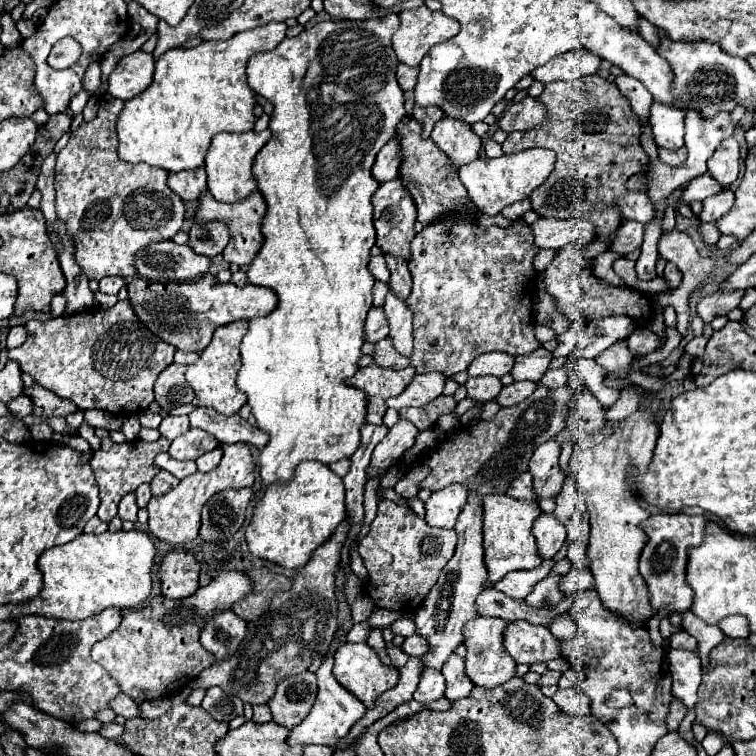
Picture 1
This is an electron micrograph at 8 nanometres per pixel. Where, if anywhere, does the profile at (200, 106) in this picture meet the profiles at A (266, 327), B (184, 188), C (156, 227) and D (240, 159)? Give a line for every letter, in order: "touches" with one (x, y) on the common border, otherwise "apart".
A: touches (248, 60)
B: touches (186, 171)
C: touches (128, 160)
D: touches (217, 135)

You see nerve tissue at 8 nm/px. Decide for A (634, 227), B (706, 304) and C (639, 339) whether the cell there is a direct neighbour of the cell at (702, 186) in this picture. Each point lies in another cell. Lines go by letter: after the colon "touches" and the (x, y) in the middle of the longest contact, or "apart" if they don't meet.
A: apart
B: apart
C: apart

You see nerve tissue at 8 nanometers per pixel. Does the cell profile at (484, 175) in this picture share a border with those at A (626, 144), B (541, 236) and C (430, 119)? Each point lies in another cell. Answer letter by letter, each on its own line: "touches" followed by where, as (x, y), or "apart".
A: touches (537, 147)
B: apart
C: apart

